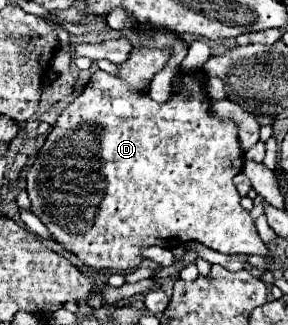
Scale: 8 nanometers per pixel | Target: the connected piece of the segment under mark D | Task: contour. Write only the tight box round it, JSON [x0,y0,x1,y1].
[26,29,270,273]

